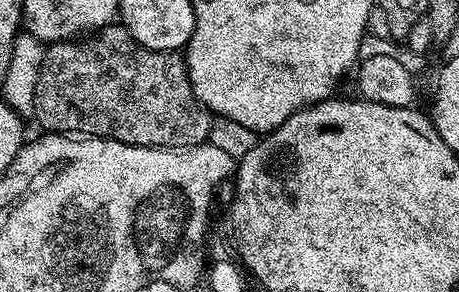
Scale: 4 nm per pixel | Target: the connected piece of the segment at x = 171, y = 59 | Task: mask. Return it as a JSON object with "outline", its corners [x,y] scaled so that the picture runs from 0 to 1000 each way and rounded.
{"outline":[[[235,86],[179,140],[113,147],[100,164],[81,264],[72,408],[102,455],[253,476],[292,503],[377,507],[453,486],[464,394],[425,336],[397,185],[316,168],[316,154],[301,147],[275,92]]]}

